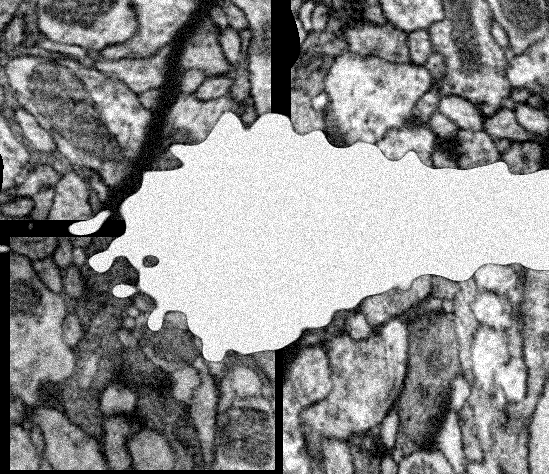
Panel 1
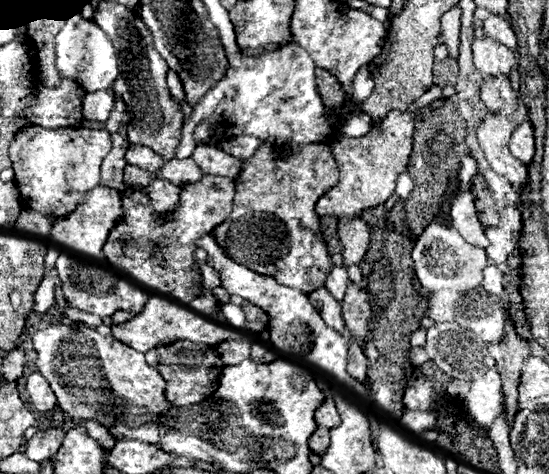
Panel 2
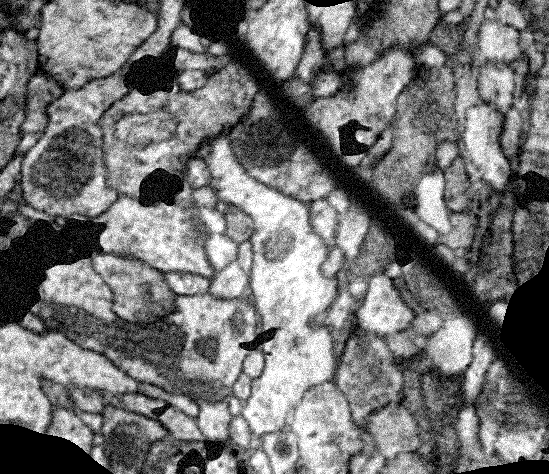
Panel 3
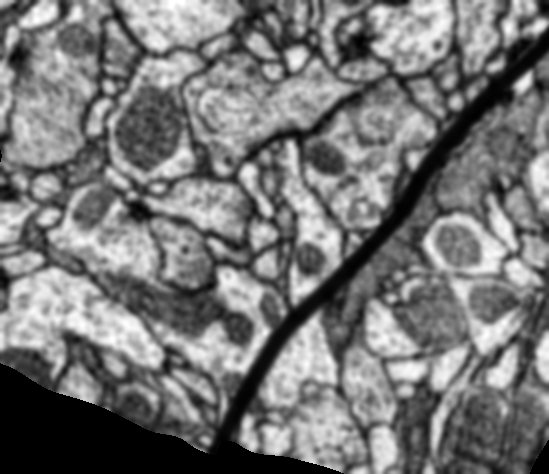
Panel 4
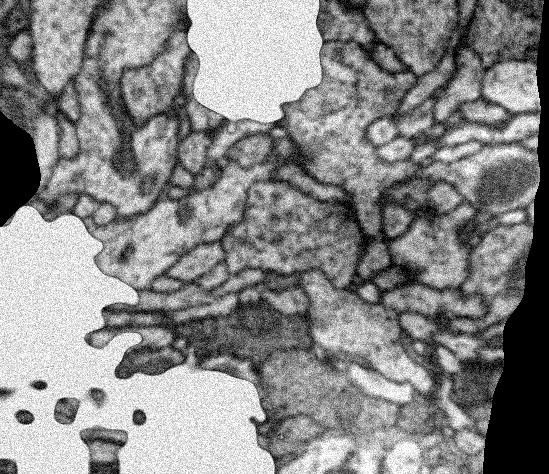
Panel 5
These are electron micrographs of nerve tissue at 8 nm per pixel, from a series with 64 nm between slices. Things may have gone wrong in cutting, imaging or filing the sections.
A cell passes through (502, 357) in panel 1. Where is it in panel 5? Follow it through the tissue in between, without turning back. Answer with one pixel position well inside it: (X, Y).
(327, 455)

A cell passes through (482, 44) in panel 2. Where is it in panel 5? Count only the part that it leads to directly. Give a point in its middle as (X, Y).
(404, 462)

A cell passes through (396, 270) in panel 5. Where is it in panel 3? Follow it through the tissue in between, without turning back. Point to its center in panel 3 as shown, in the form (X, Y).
(310, 65)

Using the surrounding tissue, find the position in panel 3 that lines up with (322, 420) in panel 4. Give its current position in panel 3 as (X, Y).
(319, 421)

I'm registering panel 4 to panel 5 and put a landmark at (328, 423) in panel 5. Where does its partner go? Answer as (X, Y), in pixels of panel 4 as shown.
(518, 179)

